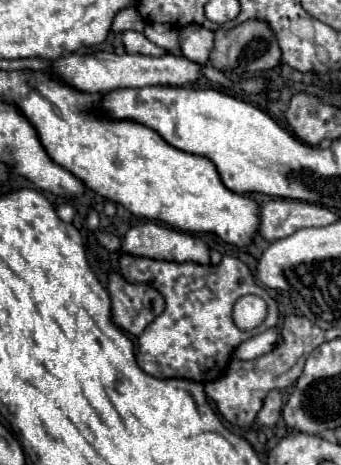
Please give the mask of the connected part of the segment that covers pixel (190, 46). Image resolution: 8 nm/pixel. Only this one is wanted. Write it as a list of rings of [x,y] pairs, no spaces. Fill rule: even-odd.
[[[199,24],[183,26],[179,30],[179,46],[183,56],[205,64],[209,60],[209,50],[213,50],[213,32]]]

